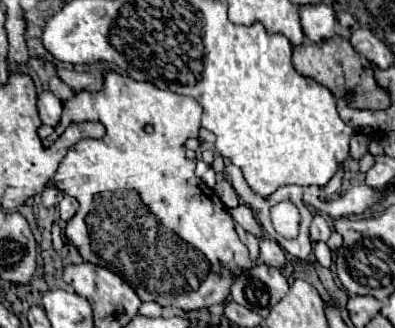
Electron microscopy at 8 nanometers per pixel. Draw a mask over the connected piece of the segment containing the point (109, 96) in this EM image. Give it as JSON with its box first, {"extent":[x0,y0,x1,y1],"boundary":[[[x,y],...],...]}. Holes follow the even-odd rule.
{"extent":[49,72,255,312],"boundary":[[[107,72],[103,78],[103,88],[97,92],[89,92],[89,90],[81,90],[75,92],[69,100],[63,102],[63,114],[61,114],[61,122],[55,126],[53,134],[49,138],[57,138],[61,136],[61,132],[69,126],[69,122],[101,122],[105,126],[105,136],[101,140],[81,140],[73,146],[73,150],[67,152],[67,156],[63,158],[63,162],[59,164],[59,170],[53,178],[57,190],[75,196],[79,202],[79,210],[75,212],[75,216],[67,222],[65,228],[65,236],[67,240],[79,250],[81,258],[85,262],[103,266],[115,274],[119,274],[135,292],[137,296],[145,302],[145,300],[153,300],[161,306],[169,306],[169,308],[181,308],[185,312],[189,310],[199,310],[211,304],[221,304],[221,300],[225,300],[229,296],[229,288],[233,284],[233,278],[237,276],[237,272],[241,272],[241,268],[251,268],[255,262],[249,258],[249,250],[245,248],[245,244],[239,240],[237,232],[235,232],[235,222],[229,216],[227,208],[223,206],[223,202],[219,200],[219,196],[205,184],[201,184],[201,180],[193,174],[195,170],[195,160],[189,160],[185,153],[185,142],[193,136],[199,136],[199,128],[201,128],[201,114],[203,108],[197,104],[197,100],[189,98],[189,96],[181,96],[169,90],[161,90],[151,82],[137,82],[127,74],[117,74],[117,72]],[[145,124],[153,124],[153,132],[147,134],[143,132]]]}

